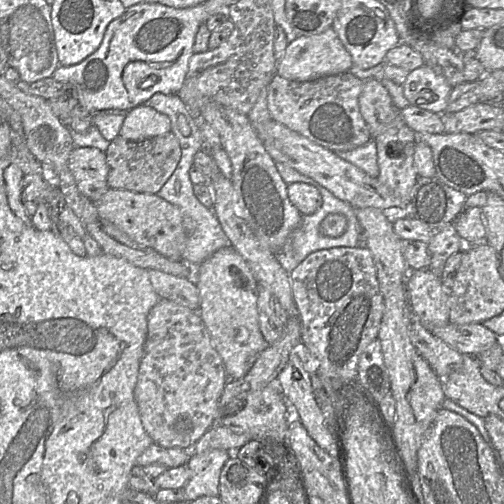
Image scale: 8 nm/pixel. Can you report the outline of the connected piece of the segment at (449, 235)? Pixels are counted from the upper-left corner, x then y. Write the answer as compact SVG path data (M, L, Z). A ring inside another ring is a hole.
M454 222L445 226L428 242L431 257L430 266L427 268L440 276L446 261L455 253L463 251L467 244L456 231Z

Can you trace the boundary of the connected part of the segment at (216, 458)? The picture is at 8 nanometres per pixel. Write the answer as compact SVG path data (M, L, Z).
M216 449L190 456L186 463L190 478L183 487L185 501L219 495L220 473L231 454L233 452Z

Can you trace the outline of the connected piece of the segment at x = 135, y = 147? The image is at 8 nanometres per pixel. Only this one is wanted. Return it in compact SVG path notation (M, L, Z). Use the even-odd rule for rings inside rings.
M171 132L142 141L130 141L118 135L110 141L105 153L109 167L109 188L157 194L176 169L181 157L181 147L179 140Z

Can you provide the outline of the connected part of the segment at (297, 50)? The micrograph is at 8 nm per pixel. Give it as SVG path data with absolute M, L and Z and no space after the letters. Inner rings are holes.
M330 27L320 34L298 36L289 43L282 59L277 64L276 74L288 80L306 82L346 73L353 65L351 55L343 46L334 29Z

